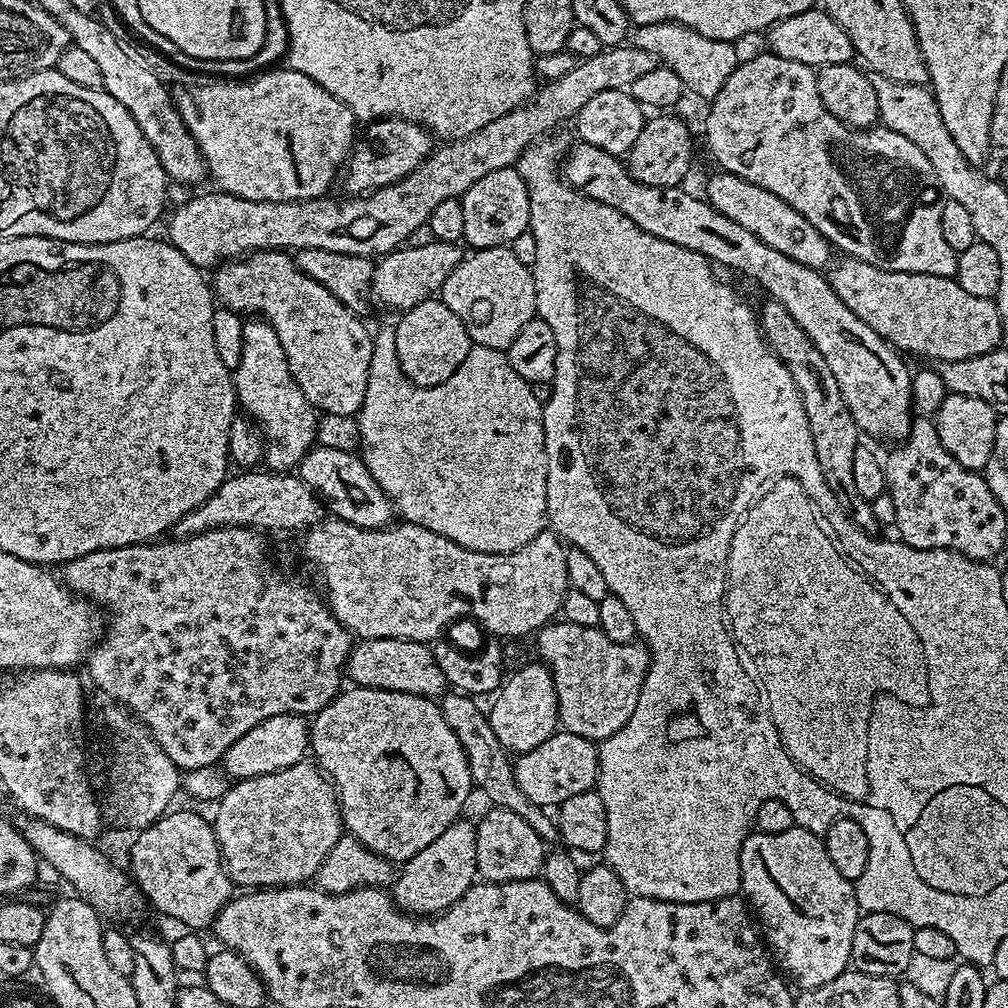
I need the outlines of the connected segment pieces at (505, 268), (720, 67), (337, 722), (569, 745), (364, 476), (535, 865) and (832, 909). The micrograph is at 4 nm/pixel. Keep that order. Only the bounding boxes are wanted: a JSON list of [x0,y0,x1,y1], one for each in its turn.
[[439,246,536,352],[632,21,740,102],[310,686,474,862],[514,730,600,806],[298,446,394,528],[476,806,546,884],[738,826,862,989]]

